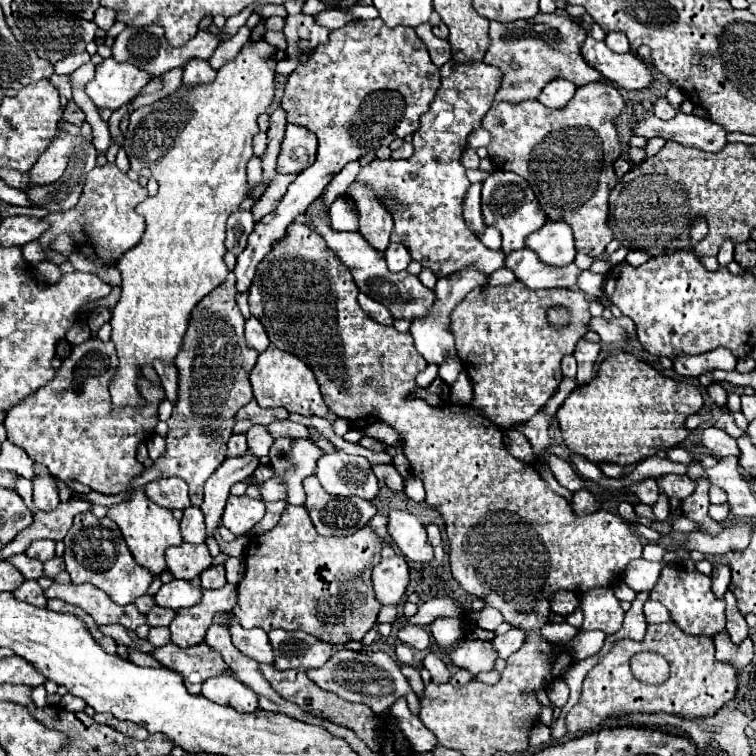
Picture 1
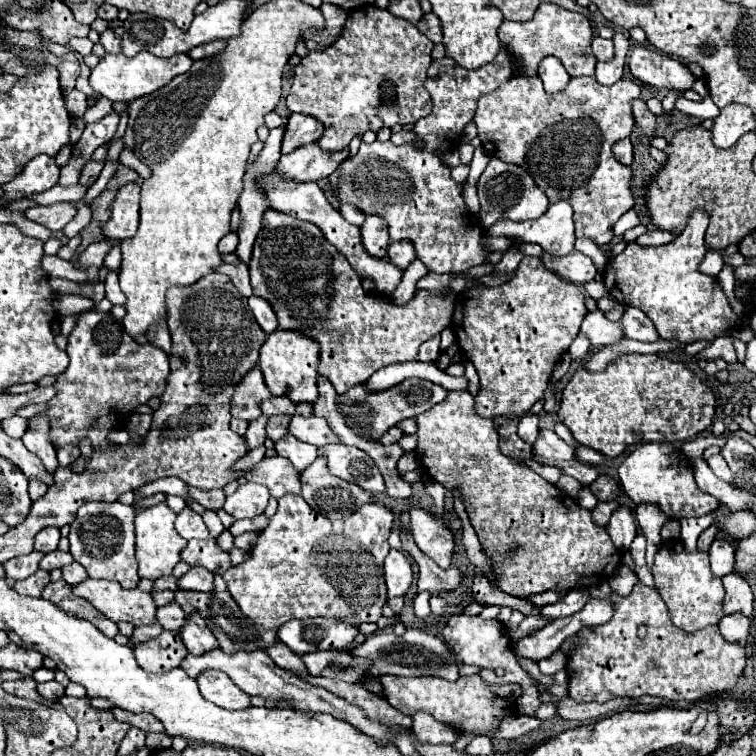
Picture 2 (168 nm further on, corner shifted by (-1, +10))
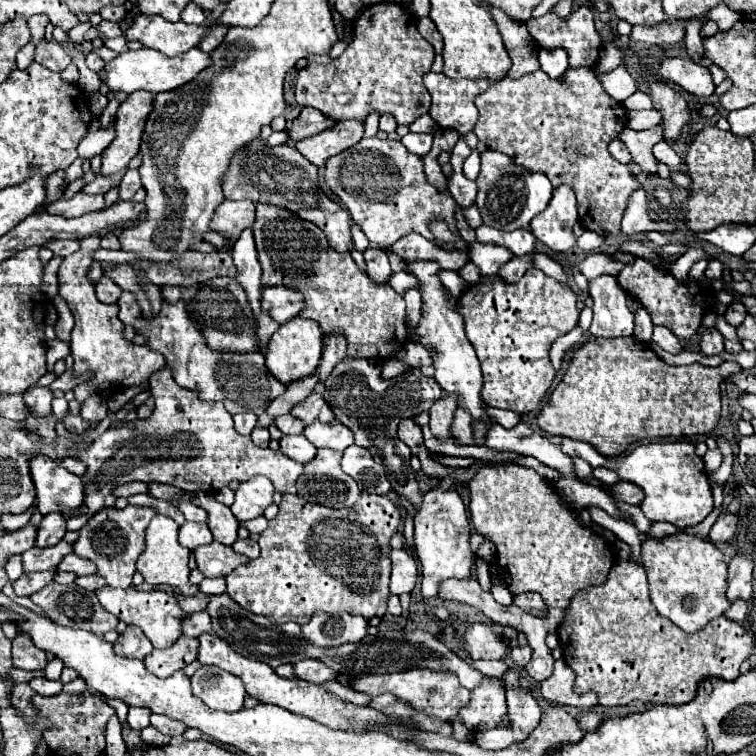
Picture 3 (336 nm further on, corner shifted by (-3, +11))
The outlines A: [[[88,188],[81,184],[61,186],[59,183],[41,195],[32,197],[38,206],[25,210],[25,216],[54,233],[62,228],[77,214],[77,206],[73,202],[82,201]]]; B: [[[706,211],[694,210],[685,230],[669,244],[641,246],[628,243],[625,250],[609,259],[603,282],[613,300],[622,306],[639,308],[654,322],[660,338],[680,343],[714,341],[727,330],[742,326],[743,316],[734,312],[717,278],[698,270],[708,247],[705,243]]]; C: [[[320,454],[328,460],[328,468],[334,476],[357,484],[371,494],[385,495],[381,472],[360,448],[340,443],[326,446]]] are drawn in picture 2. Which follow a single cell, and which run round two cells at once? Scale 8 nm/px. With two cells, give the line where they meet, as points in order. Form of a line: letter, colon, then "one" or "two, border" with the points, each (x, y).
A: two, border (72, 202), (68, 200), (38, 205)
B: one
C: one

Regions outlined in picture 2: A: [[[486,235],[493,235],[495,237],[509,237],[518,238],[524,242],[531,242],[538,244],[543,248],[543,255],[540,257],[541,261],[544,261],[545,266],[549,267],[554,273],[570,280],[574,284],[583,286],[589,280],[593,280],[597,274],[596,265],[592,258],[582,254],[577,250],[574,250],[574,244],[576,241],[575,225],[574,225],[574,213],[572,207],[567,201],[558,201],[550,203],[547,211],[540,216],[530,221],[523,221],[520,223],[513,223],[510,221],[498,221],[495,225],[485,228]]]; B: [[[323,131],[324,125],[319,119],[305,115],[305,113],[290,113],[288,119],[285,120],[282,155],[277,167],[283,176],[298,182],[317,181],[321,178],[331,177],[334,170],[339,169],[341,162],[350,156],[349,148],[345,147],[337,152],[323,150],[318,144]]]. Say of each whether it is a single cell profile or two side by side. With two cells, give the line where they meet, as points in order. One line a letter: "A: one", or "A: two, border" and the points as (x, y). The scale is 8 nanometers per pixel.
A: two, border (573, 250), (564, 256), (556, 256), (544, 252)
B: two, border (317, 142), (305, 143), (289, 153), (282, 154)

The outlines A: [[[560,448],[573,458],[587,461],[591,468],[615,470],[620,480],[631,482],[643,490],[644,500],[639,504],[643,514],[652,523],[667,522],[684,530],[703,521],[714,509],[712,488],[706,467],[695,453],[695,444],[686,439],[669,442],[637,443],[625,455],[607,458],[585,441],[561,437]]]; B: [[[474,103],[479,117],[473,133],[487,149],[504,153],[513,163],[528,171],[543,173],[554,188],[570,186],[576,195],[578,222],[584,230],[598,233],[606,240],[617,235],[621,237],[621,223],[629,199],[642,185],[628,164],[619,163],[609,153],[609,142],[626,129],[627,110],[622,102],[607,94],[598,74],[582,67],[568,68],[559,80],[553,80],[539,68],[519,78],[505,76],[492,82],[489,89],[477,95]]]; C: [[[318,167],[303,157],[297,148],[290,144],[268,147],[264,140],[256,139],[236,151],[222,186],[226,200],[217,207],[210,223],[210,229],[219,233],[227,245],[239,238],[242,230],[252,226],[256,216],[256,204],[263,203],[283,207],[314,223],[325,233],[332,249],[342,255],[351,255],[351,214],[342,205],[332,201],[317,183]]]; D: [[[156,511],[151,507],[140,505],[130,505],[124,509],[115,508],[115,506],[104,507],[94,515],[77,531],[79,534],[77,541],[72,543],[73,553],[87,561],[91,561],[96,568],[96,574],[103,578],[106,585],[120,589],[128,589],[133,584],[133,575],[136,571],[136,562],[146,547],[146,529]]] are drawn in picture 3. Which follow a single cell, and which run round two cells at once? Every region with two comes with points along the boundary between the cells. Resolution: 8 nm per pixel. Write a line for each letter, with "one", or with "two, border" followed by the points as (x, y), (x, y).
A: one
B: one
C: two, border (226, 199), (246, 198), (255, 204)
D: one

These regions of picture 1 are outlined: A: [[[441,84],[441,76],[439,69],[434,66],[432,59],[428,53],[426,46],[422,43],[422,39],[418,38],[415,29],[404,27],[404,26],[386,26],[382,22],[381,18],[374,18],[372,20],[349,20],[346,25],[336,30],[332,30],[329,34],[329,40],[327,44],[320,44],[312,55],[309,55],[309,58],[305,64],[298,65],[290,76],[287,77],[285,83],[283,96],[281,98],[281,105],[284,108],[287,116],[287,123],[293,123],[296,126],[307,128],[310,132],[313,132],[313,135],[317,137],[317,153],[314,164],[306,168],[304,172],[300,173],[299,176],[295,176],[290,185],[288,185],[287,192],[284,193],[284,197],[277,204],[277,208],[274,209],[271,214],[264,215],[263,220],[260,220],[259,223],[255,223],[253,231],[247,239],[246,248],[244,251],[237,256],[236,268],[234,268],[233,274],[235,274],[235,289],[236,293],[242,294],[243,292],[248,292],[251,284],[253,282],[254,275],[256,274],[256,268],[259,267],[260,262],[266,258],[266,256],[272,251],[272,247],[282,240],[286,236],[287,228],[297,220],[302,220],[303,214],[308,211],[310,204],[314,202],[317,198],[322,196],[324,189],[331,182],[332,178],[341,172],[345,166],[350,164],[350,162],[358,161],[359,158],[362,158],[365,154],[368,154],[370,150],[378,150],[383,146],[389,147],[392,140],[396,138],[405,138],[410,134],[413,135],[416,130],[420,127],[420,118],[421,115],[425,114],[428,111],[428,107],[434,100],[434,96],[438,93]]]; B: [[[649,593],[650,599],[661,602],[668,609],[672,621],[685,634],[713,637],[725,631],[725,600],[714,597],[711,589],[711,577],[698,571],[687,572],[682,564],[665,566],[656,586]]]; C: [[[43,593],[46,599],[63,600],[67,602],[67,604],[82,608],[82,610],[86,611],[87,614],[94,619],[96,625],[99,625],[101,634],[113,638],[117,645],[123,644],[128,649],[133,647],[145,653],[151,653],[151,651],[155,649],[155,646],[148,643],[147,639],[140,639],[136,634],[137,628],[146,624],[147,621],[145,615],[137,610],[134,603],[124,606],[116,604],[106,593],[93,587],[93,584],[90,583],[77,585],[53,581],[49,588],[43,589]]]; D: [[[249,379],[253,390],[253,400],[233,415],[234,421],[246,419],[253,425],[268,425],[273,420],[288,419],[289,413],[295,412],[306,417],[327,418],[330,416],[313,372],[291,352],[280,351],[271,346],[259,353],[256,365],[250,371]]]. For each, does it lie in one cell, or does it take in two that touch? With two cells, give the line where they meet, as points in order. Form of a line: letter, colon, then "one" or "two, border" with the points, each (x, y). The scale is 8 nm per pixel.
A: one
B: one
C: two, border (99, 625), (119, 623), (135, 631)
D: two, border (253, 398), (261, 407), (282, 406), (288, 413)

